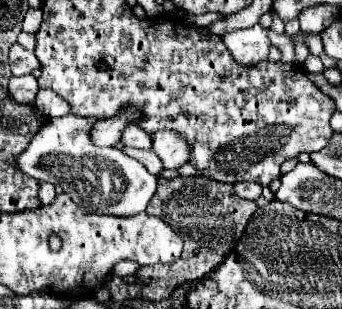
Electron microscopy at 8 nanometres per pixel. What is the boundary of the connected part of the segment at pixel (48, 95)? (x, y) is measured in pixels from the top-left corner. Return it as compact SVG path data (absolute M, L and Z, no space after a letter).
M44 88L38 90L34 104L44 116L50 116L50 118L70 112L70 106L66 106L66 100L54 94L54 90L44 90Z

